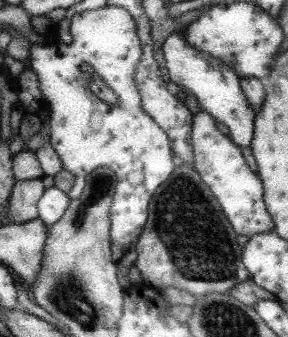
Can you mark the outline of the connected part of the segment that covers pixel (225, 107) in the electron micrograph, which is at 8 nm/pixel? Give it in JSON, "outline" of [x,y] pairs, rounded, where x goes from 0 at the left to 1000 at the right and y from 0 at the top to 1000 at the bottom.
{"outline":[[[649,74],[615,86],[563,131],[590,240],[618,255],[656,261],[684,291],[691,312],[705,315],[705,326],[719,326],[750,362],[767,362],[795,380],[799,412],[823,433],[865,439],[878,415],[885,326],[851,291],[837,231],[802,193],[781,193],[760,175],[747,175],[740,163],[667,139],[642,110],[642,83]]]}

